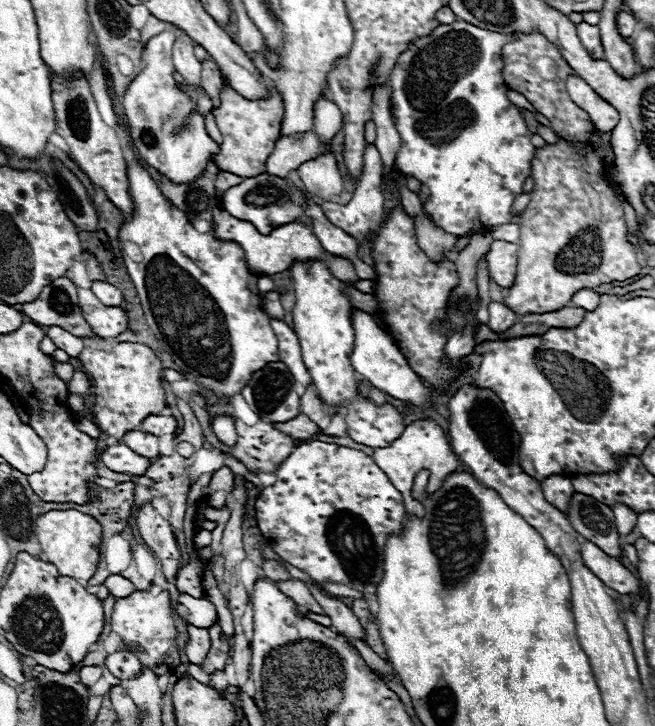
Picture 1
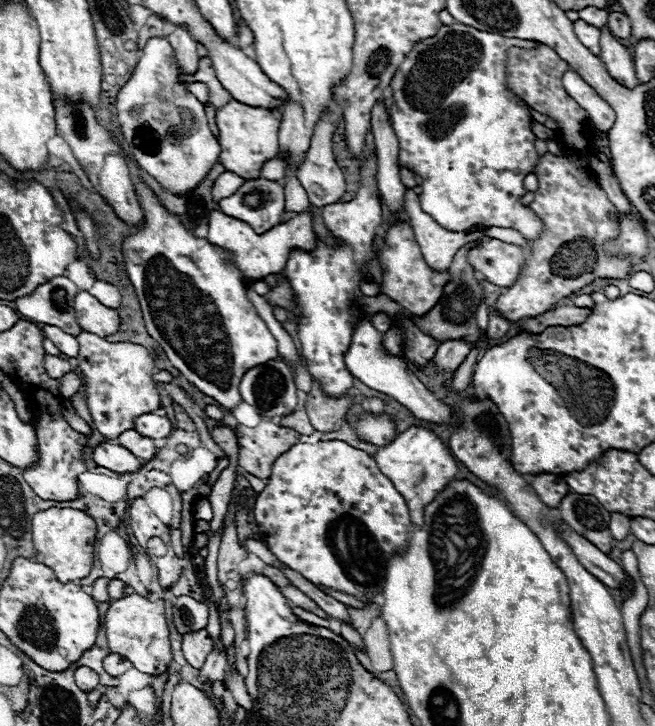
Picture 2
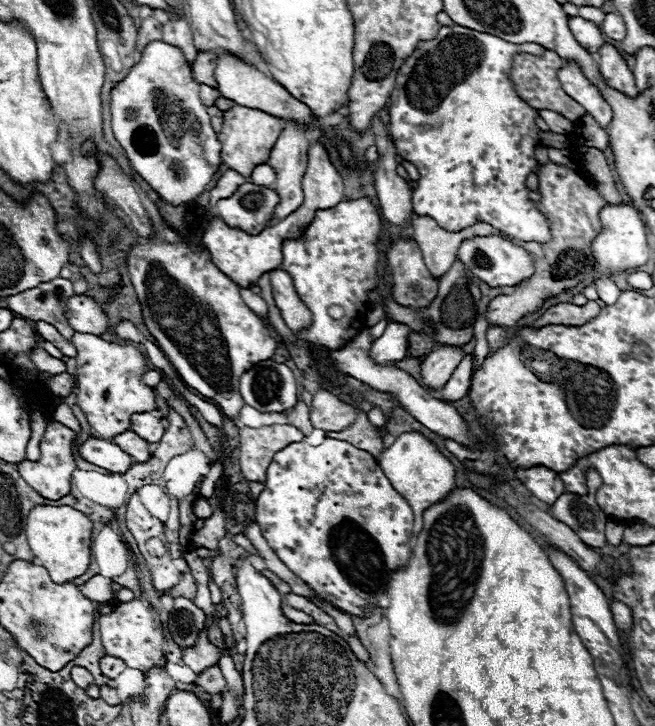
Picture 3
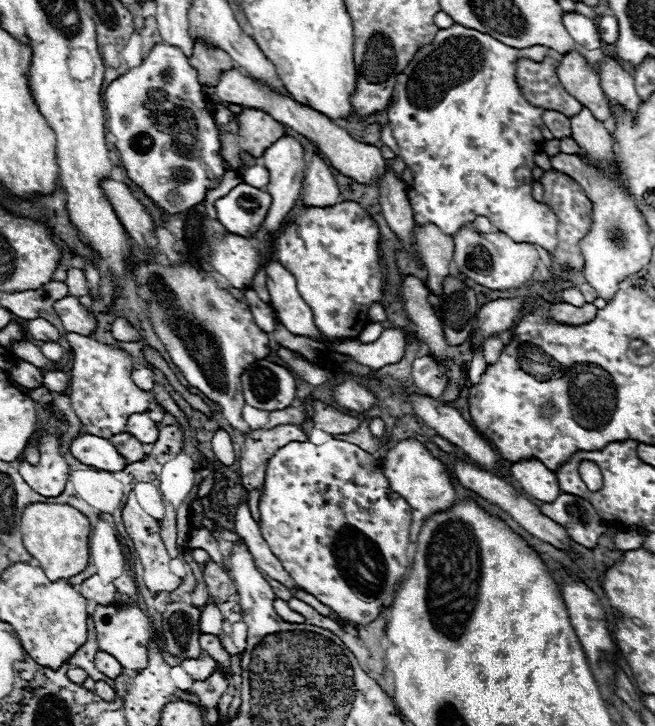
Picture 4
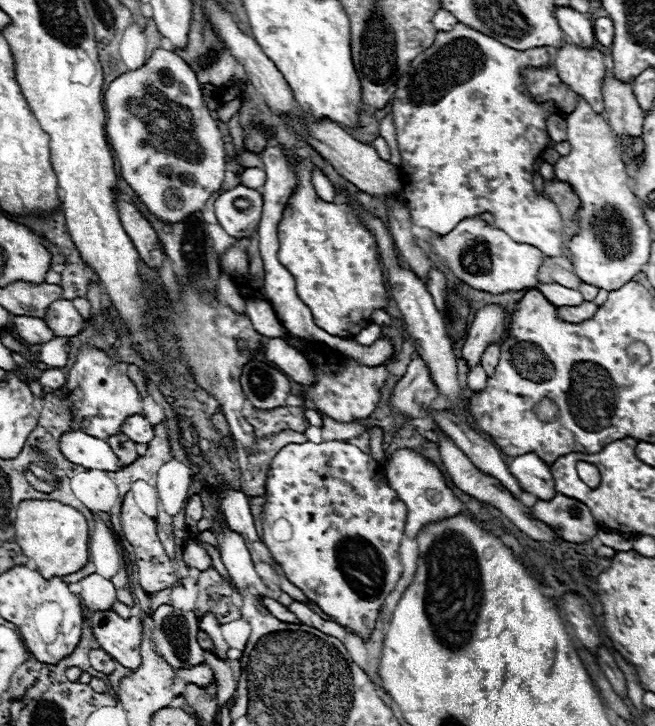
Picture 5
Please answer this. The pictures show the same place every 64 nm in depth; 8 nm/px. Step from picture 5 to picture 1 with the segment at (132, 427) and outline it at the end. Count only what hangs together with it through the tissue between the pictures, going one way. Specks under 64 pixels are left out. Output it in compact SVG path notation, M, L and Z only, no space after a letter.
M152 414L146 416L140 424L142 432L154 434L154 436L166 436L166 434L174 434L176 432L176 420L172 416L160 416L160 414Z

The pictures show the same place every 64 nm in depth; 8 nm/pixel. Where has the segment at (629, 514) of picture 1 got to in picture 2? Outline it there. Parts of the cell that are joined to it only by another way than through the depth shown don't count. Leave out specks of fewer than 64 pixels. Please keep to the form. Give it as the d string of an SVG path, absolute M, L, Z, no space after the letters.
M614 514L612 516L612 524L608 526L610 528L610 536L614 540L624 540L628 536L628 528L630 528L630 516L624 516L624 514Z

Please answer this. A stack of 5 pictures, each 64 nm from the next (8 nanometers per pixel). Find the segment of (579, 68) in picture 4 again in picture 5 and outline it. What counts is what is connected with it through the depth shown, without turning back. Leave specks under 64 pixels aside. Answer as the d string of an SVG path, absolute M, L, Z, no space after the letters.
M564 42L554 52L554 68L564 84L582 96L598 114L604 112L602 82L606 78L604 54L596 48L580 48Z

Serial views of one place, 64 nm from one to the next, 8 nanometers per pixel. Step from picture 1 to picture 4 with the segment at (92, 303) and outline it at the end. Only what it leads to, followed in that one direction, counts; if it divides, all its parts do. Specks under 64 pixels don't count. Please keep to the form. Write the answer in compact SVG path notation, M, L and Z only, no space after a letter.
M66 296L54 304L54 310L66 332L80 332L88 336L92 330L96 330L96 318L78 304L78 298Z

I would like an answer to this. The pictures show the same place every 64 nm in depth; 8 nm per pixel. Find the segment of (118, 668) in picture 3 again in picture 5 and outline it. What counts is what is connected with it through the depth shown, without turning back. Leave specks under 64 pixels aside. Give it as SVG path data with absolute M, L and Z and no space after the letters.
M92 650L92 652L88 654L88 658L90 658L90 664L92 664L94 670L104 672L104 674L112 674L112 670L114 670L114 660L112 660L104 650Z

